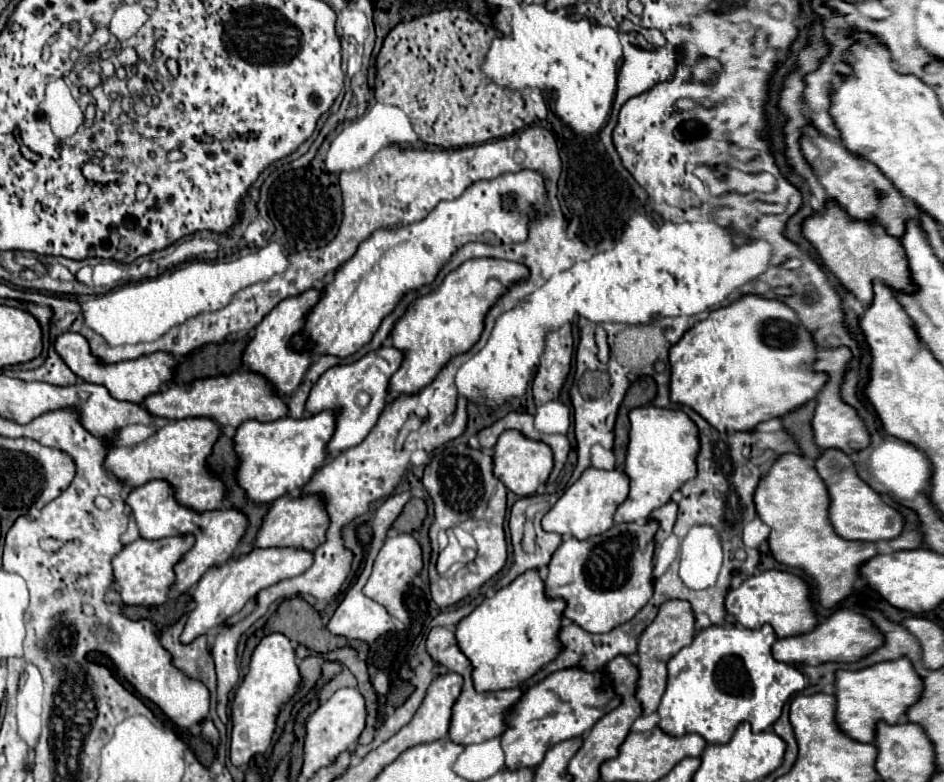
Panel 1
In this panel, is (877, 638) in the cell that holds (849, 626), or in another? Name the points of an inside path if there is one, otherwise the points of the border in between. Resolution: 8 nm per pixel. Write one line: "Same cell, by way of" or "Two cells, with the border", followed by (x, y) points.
Same cell, by way of (860, 639)

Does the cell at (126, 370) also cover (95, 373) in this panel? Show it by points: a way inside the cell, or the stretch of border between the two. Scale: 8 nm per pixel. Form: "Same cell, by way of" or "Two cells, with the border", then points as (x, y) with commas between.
Same cell, by way of (111, 376)

